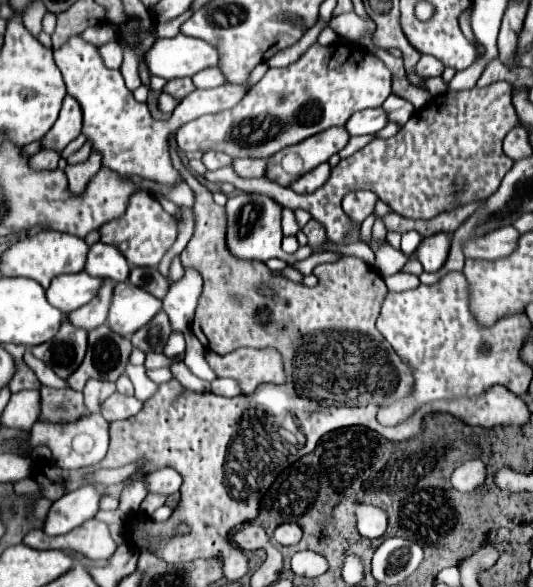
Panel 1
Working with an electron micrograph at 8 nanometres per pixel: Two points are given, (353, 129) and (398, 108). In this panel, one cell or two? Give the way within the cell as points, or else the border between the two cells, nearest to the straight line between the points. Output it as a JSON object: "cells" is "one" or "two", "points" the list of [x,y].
{"cells":"two","points":[[382,106],[382,109],[384,109],[386,115],[389,116],[389,121]]}

